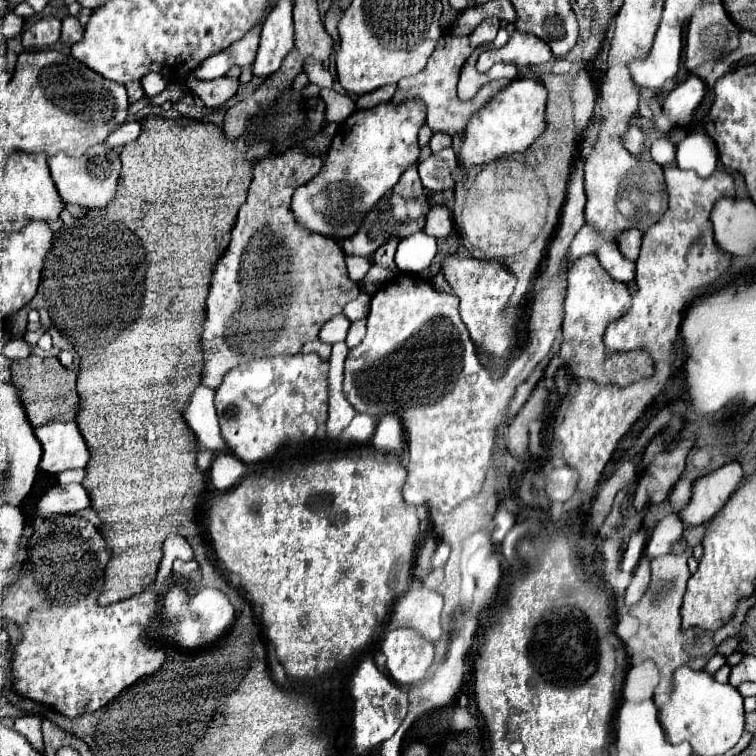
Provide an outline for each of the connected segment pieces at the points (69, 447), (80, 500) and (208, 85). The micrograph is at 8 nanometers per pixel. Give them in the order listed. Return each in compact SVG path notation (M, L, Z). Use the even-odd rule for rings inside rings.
M46 422L34 428L36 438L42 444L40 468L50 474L60 474L68 468L86 468L90 452L76 426L76 422Z
M56 484L36 504L38 518L50 518L56 514L76 514L90 506L88 492L82 484Z
M190 74L186 78L186 86L202 98L202 102L206 104L206 108L220 108L224 106L232 96L236 96L238 90L238 80L234 78L216 78L216 80L200 80L194 74Z

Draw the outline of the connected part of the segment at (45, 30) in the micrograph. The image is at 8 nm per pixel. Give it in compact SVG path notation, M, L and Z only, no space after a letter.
M46 16L46 18L34 22L22 34L22 44L24 44L24 48L44 48L44 46L52 46L60 38L60 28L62 28L62 22L58 18Z

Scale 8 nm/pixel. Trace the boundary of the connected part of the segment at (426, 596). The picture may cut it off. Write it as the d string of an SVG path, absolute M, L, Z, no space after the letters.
M410 588L394 604L388 630L412 628L424 640L434 644L444 634L440 612L442 612L442 604L436 594L430 594L428 588Z

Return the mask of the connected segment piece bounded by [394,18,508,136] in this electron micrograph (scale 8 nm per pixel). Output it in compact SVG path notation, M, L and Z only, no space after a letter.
M486 18L470 36L462 36L462 38L450 36L450 34L440 36L438 46L436 46L434 54L430 56L426 68L420 74L416 74L416 76L408 76L406 80L398 82L398 90L394 94L394 102L404 102L404 100L410 100L410 98L418 98L418 100L422 100L428 106L428 120L426 120L426 124L430 126L432 132L446 132L450 136L462 134L462 130L466 128L466 124L472 118L472 114L476 114L488 102L488 98L492 98L496 92L500 92L508 84L508 80L490 82L470 102L462 102L462 100L456 98L456 84L458 84L458 74L460 74L462 64L466 62L466 58L472 54L472 50L478 44L482 44L486 40L492 40L496 36L498 28L500 28L500 20L498 18Z

